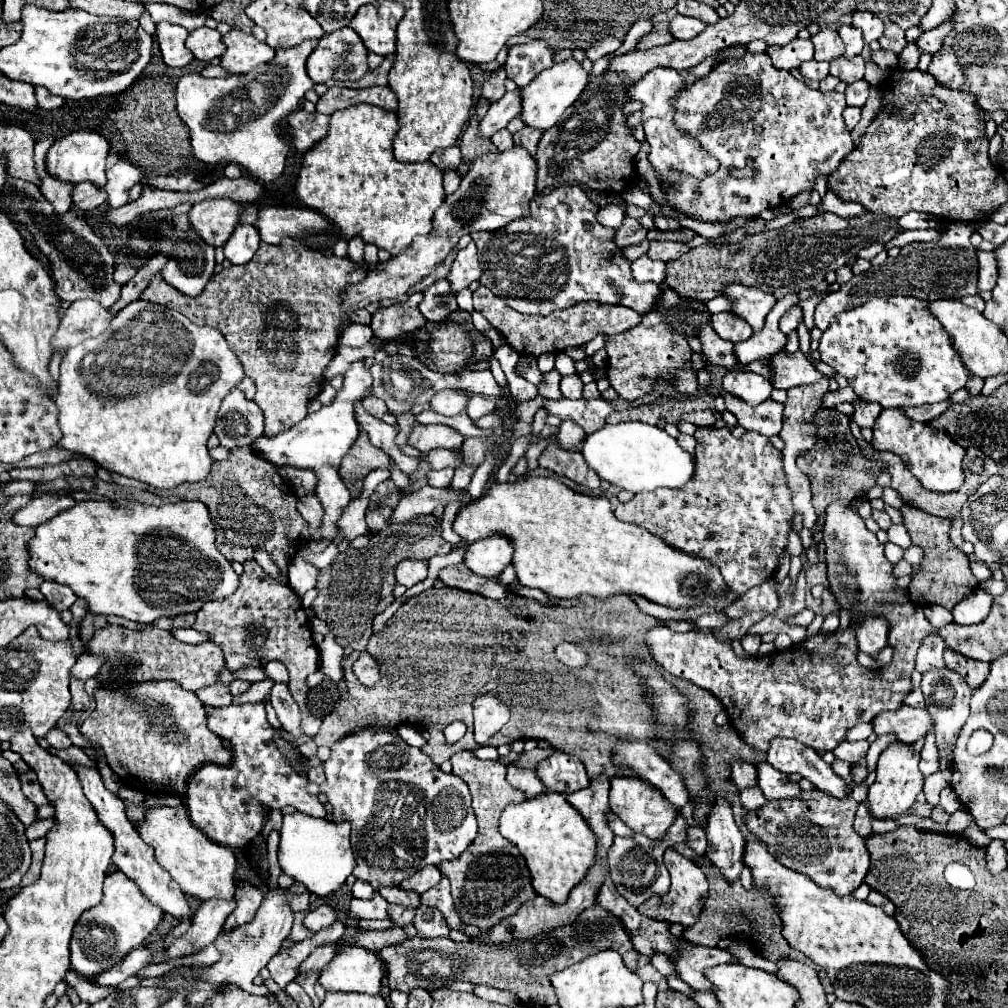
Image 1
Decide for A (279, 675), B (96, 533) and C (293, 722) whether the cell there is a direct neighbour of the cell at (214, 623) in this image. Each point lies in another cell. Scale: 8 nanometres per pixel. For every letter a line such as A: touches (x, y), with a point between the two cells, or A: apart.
A: touches (285, 668)
B: touches (221, 597)
C: touches (298, 709)

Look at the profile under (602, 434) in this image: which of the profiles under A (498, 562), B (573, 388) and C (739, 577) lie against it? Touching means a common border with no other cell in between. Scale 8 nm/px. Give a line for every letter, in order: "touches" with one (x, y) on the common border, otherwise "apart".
A: apart
B: apart
C: touches (673, 488)

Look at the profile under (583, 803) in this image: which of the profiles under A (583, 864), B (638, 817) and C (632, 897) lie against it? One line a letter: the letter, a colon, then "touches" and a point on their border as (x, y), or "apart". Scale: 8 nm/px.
A: touches (585, 822)
B: touches (608, 795)
C: touches (608, 850)

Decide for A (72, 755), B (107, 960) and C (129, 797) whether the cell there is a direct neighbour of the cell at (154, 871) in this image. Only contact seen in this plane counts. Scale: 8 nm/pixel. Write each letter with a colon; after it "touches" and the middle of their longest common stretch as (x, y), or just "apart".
A: touches (84, 765)
B: touches (140, 890)
C: touches (158, 862)

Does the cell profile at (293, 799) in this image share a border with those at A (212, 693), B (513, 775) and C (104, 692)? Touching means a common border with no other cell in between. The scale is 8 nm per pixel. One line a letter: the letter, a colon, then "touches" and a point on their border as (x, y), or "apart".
A: touches (221, 706)
B: apart
C: touches (204, 764)

